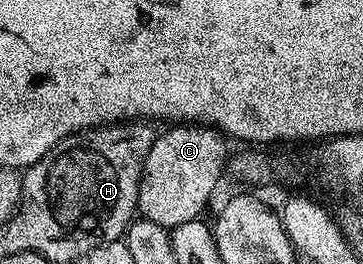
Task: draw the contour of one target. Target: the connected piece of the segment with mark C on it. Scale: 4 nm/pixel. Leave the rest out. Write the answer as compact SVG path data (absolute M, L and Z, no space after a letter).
M175 123L164 129L167 130L165 130L164 133L162 130L162 132L156 136L153 147L145 159L145 167L143 168L141 183L139 184L139 203L137 206L137 213L142 220L152 221L153 223L157 223L159 226L161 226L162 229L170 231L172 229L176 229L181 223L189 223L190 221L202 218L204 216L203 208L210 203L211 196L214 195L215 188L218 187L219 180L222 179L223 173L225 177L225 170L229 165L229 152L227 153L226 143L228 144L228 142L225 140L224 134L220 133L217 129L210 128L205 125L193 125L190 123Z

